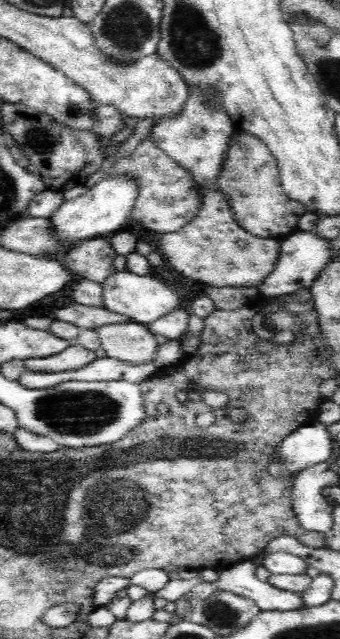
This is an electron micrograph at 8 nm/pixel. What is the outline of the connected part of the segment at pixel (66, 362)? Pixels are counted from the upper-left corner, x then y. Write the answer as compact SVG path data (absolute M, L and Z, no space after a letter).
M72 345L72 347L68 347L68 351L58 353L54 357L48 357L48 359L42 359L42 357L26 359L24 363L28 370L52 373L80 369L91 361L96 361L96 353L94 351L88 351L88 349L80 347L80 345Z

